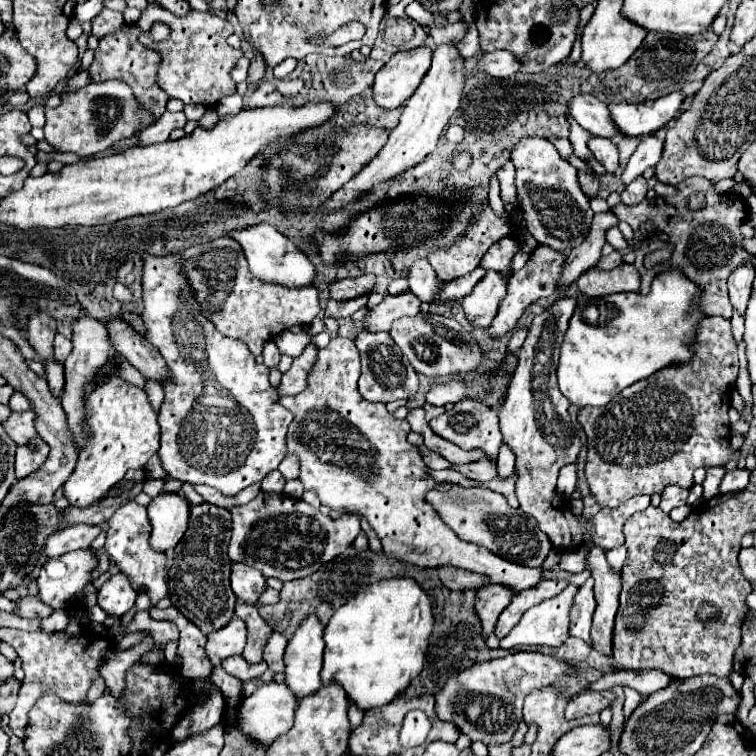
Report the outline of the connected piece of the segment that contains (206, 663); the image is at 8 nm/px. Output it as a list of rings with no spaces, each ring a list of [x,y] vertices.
[[[151,607],[149,609],[151,617],[157,621],[173,621],[179,627],[181,639],[179,639],[179,651],[177,651],[177,659],[179,659],[179,669],[185,677],[209,677],[211,675],[211,659],[205,653],[205,643],[207,643],[207,635],[203,635],[201,629],[197,629],[191,621],[187,621],[179,611],[175,611],[173,607],[167,609],[157,609]]]

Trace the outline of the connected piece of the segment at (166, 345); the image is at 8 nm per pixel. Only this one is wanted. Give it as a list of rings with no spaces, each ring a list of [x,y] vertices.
[[[179,255],[149,257],[143,269],[143,321],[147,325],[145,339],[159,349],[167,361],[173,381],[165,383],[165,403],[159,411],[161,449],[159,457],[169,477],[183,483],[205,483],[225,495],[263,481],[263,477],[279,467],[287,455],[287,427],[291,413],[279,405],[279,395],[269,383],[269,369],[255,361],[255,355],[243,341],[223,337],[215,325],[201,315],[201,307],[193,297],[185,277],[181,275]]]

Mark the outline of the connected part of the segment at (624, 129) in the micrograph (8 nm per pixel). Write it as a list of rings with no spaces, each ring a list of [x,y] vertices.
[[[675,91],[671,95],[655,99],[653,105],[609,103],[607,107],[611,109],[611,119],[615,121],[615,125],[619,125],[619,133],[623,133],[625,137],[643,137],[667,125],[681,109],[681,103],[683,95]]]

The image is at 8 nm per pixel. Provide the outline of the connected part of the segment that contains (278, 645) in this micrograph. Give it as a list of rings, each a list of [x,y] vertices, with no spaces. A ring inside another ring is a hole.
[[[273,633],[271,639],[269,639],[267,645],[265,645],[263,661],[269,665],[269,669],[271,669],[273,673],[281,673],[281,671],[285,669],[285,665],[283,665],[285,647],[287,647],[287,639],[285,639],[285,635],[281,635],[281,633]]]

